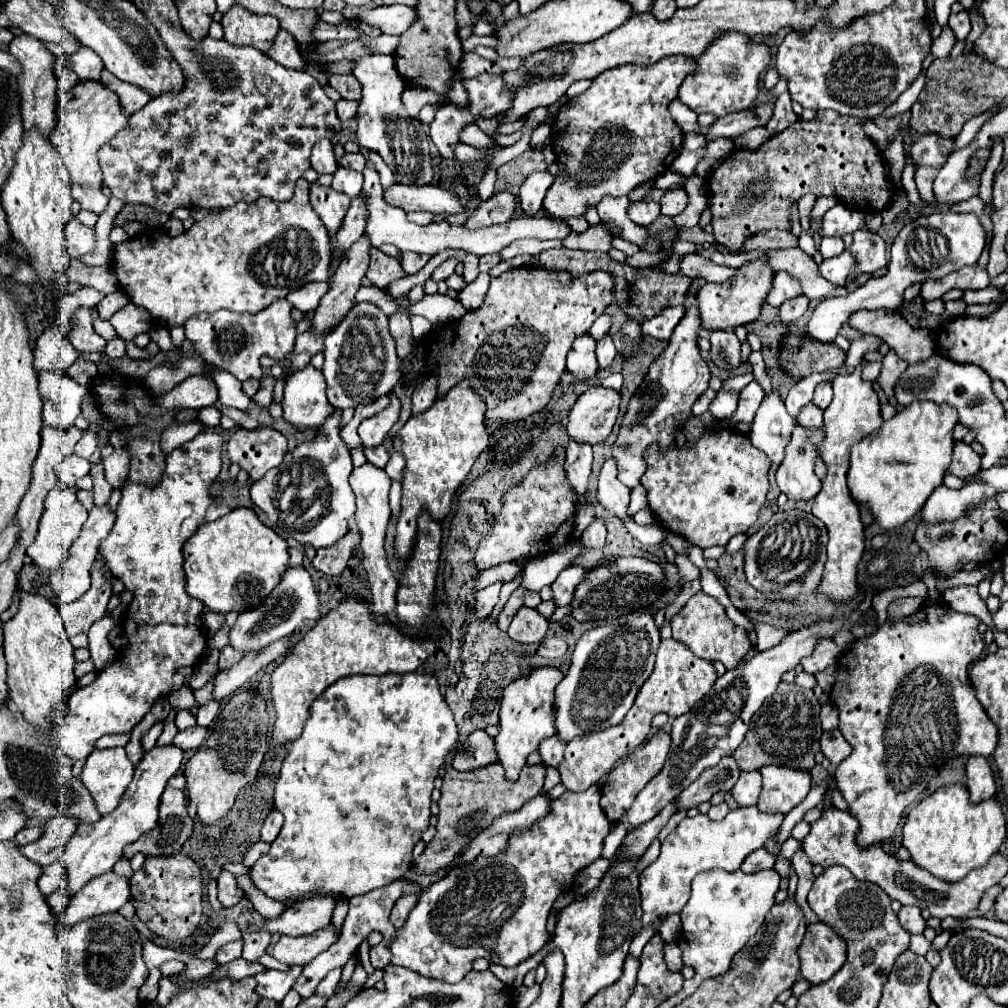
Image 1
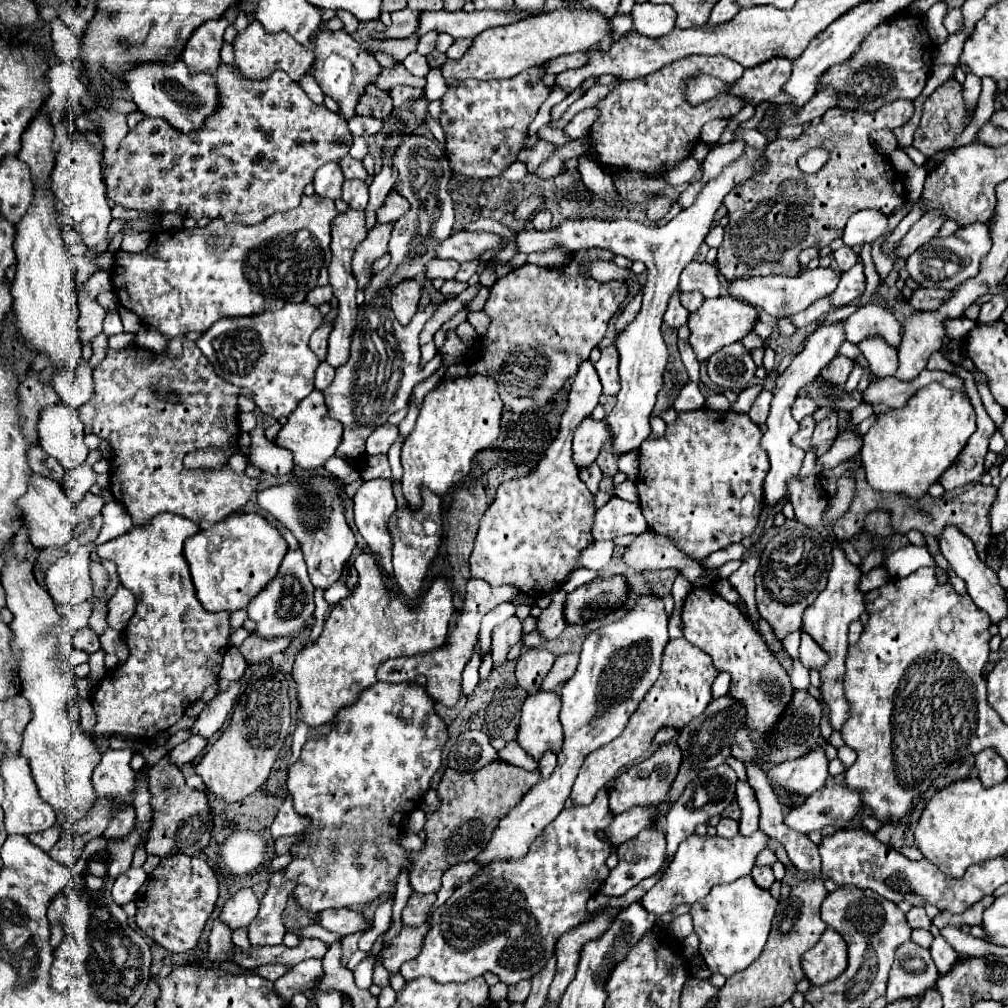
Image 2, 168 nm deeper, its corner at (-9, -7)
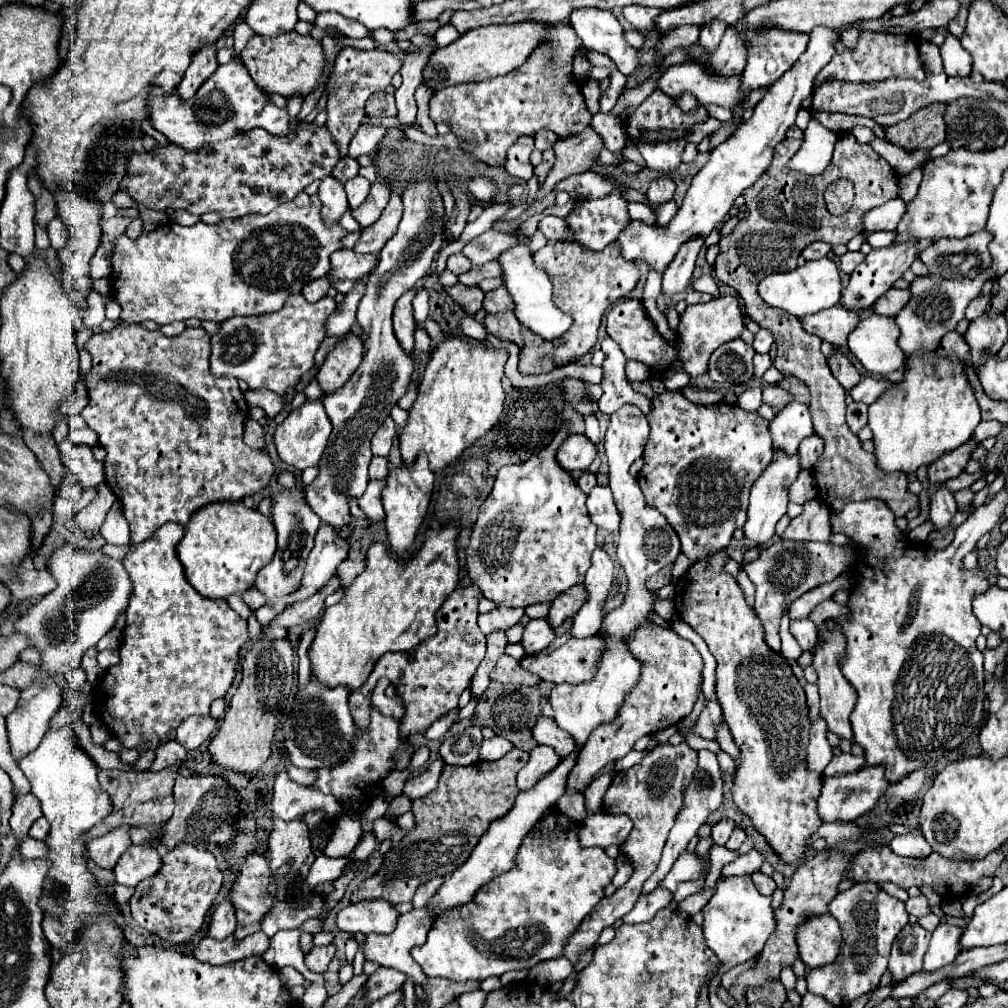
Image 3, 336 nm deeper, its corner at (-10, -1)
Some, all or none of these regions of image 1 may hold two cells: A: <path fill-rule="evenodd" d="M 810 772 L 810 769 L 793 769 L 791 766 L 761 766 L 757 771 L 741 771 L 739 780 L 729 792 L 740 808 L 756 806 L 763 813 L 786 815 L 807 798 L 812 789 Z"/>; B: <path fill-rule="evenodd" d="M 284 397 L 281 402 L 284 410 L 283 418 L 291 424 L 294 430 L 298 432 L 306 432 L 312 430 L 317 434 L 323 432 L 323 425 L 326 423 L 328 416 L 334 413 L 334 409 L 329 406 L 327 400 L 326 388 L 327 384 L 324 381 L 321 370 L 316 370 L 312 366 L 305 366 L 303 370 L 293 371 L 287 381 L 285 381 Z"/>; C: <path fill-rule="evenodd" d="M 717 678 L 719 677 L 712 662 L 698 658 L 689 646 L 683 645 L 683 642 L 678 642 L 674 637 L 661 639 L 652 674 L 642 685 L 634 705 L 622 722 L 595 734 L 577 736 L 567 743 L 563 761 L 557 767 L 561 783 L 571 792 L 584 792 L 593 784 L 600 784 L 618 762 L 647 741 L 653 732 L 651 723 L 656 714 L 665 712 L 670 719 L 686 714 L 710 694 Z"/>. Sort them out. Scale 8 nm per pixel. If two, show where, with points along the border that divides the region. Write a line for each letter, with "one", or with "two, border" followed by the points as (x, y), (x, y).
A: two, border (757, 770), (761, 775), (761, 786), (756, 805)
B: one
C: one

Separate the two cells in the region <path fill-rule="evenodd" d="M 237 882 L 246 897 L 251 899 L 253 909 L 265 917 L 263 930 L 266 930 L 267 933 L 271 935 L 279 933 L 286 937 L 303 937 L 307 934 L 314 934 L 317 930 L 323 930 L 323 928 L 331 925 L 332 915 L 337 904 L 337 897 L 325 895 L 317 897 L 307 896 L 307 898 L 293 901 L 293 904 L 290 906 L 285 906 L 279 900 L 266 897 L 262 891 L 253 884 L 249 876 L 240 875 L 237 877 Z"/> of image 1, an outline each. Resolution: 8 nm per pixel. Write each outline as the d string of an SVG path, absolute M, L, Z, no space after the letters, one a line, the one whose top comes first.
M238 876L237 882L248 899L251 899L253 909L265 918L278 918L284 913L287 906L279 900L266 897L262 891L253 884L249 876Z
M317 896L301 898L287 906L278 918L265 918L263 930L286 937L303 937L331 925L337 897Z

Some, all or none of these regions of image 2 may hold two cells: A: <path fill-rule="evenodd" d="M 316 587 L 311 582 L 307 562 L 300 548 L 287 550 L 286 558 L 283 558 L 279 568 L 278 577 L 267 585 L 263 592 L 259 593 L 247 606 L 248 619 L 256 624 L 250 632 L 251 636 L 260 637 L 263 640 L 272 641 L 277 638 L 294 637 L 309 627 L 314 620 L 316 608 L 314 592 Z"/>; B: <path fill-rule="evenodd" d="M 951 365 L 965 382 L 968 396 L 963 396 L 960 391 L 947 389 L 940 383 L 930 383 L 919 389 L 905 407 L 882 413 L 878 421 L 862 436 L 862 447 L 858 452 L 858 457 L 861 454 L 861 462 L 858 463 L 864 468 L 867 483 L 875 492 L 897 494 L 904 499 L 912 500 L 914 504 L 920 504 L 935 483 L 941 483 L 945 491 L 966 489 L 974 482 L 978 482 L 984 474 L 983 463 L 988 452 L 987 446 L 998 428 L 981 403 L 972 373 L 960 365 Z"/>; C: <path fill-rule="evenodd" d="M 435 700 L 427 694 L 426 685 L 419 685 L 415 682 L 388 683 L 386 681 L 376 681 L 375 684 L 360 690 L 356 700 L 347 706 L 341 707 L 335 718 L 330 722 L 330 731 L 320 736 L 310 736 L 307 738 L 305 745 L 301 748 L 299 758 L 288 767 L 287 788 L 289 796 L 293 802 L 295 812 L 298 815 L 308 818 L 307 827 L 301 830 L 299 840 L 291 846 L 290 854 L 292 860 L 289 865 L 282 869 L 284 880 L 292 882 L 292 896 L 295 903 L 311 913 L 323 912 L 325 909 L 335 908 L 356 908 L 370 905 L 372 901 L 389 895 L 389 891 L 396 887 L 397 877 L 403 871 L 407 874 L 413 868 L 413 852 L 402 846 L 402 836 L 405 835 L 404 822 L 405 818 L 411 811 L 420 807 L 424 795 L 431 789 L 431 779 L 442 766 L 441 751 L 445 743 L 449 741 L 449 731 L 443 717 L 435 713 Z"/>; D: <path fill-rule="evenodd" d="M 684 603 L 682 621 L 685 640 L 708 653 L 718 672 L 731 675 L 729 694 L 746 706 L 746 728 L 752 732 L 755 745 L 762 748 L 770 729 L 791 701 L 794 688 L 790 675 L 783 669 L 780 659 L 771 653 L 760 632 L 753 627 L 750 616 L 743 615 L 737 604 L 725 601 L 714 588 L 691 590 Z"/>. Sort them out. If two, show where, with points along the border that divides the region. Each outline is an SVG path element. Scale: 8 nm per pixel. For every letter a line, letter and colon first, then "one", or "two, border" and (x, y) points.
A: one
B: two, border (968, 396), (975, 415), (975, 429), (958, 457), (939, 477), (938, 481)
C: one
D: one

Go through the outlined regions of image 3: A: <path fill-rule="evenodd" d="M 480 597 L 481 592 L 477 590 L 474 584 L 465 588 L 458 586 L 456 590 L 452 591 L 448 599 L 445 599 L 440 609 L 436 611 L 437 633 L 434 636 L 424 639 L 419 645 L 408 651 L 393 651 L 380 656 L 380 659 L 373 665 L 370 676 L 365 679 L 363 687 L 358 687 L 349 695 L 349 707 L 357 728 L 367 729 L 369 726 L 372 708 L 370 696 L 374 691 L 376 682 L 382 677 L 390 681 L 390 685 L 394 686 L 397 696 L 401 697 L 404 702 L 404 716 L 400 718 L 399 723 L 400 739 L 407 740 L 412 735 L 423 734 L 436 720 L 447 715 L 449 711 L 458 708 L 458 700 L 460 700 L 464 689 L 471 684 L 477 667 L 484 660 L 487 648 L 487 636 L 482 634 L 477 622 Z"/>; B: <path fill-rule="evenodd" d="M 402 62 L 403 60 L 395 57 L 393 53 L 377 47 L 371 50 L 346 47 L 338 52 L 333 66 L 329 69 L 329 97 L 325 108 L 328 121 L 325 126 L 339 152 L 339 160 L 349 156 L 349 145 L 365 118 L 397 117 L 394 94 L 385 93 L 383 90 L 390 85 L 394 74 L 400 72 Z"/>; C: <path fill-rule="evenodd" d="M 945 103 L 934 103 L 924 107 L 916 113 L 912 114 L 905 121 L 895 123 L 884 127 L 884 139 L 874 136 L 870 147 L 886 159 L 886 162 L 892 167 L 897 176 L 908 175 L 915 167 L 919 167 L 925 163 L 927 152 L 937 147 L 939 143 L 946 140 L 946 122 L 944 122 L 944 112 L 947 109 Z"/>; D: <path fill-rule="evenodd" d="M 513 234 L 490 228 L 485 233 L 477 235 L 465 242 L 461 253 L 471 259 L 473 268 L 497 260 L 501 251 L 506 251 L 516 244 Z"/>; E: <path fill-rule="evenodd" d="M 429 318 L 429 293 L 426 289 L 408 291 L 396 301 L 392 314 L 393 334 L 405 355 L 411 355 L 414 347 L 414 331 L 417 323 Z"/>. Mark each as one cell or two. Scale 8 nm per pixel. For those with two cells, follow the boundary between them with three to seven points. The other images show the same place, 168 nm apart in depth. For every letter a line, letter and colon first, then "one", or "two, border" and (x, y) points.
A: one
B: two, border (382, 91), (379, 90), (373, 93), (365, 101), (364, 112), (367, 116)
C: two, border (885, 140), (906, 150), (927, 151)
D: one
E: two, border (417, 289), (411, 300), (412, 316), (416, 323)

